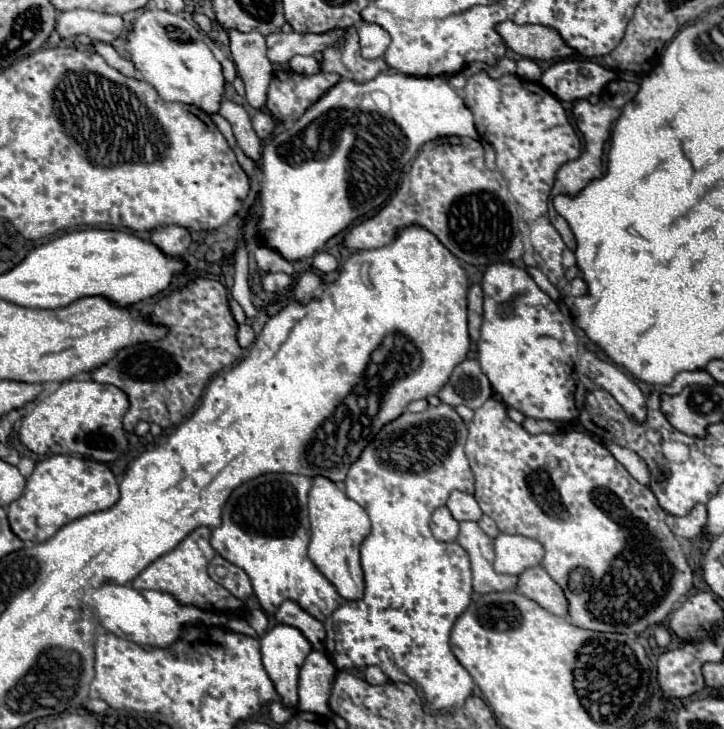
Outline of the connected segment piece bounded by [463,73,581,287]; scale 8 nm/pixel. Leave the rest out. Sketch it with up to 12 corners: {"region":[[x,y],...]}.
{"region":[[469,77],[467,109],[557,287],[579,275],[549,221],[555,173],[579,159],[541,83]]}

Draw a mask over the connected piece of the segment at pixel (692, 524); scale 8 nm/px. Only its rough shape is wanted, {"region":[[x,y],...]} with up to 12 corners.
{"region":[[697,503],[685,517],[667,515],[677,537],[693,539],[707,523],[707,507]]}

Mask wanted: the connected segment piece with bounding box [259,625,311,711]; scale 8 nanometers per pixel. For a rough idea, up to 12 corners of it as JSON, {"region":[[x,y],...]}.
{"region":[[289,625],[261,639],[263,667],[281,705],[297,707],[297,679],[311,643]]}

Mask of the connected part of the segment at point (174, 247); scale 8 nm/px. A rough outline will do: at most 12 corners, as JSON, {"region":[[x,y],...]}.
{"region":[[165,225],[151,241],[167,255],[183,255],[191,235],[181,225]]}

